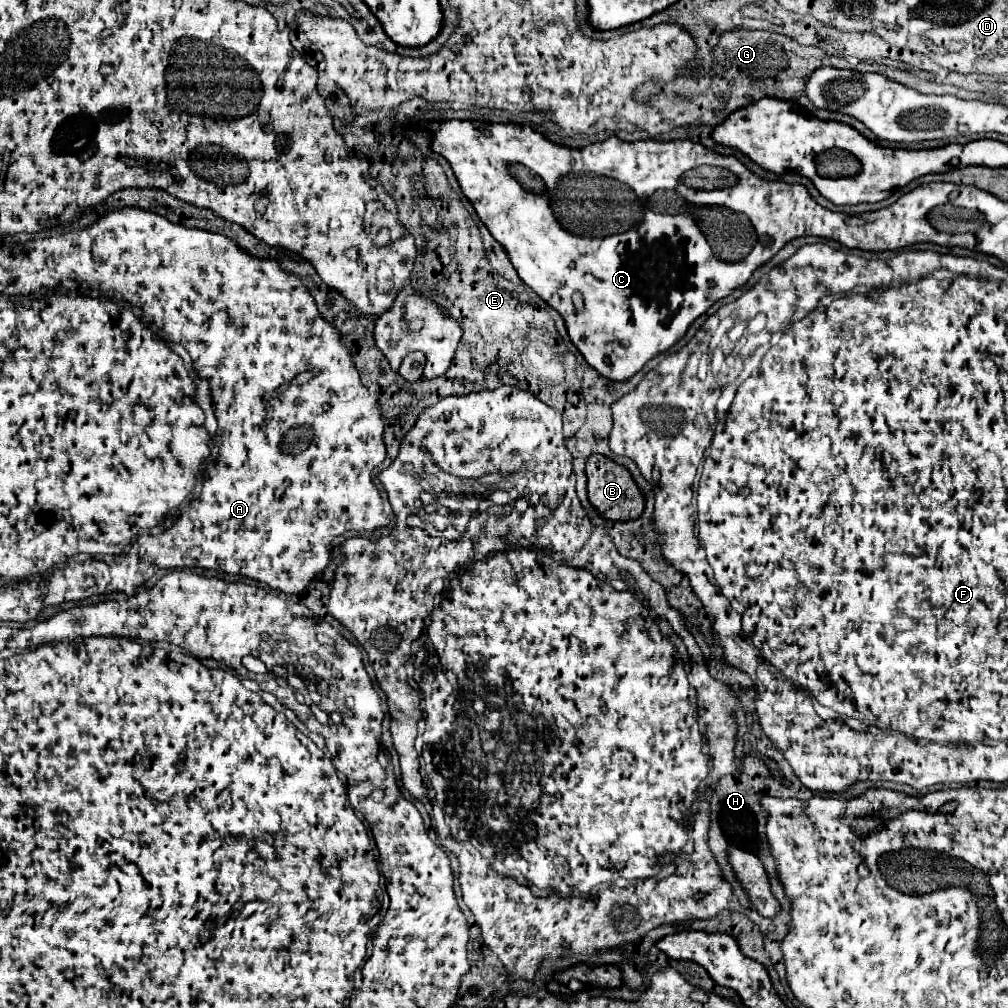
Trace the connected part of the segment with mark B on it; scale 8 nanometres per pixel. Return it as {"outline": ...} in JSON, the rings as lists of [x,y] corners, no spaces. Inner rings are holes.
{"outline":[[[593,454],[587,458],[587,496],[591,506],[597,510],[597,514],[601,518],[613,520],[613,522],[629,522],[641,516],[643,508],[645,508],[645,500],[643,494],[639,490],[639,486],[635,484],[635,480],[631,478],[629,470],[615,464],[611,458],[601,456],[601,454]]]}

